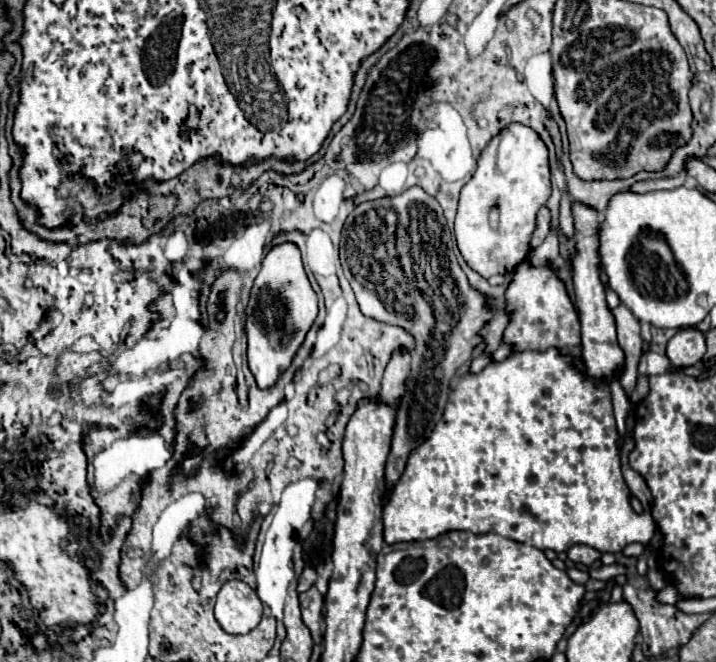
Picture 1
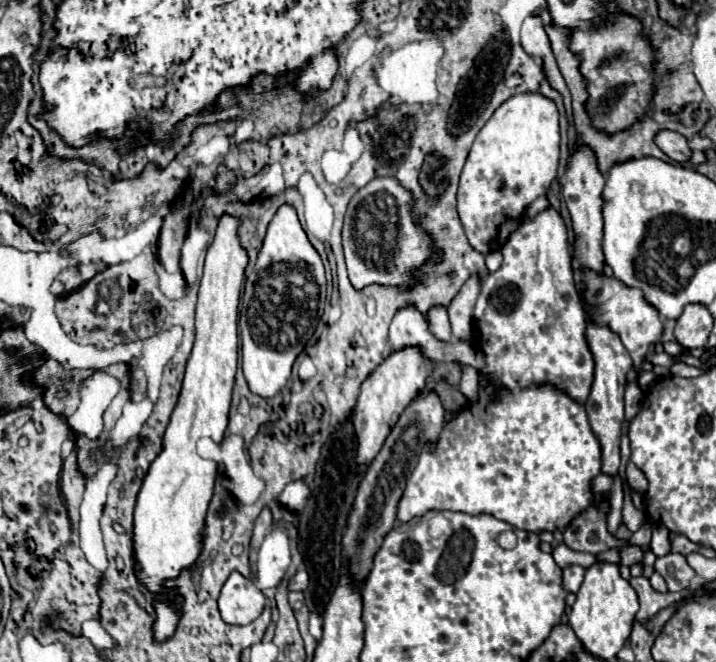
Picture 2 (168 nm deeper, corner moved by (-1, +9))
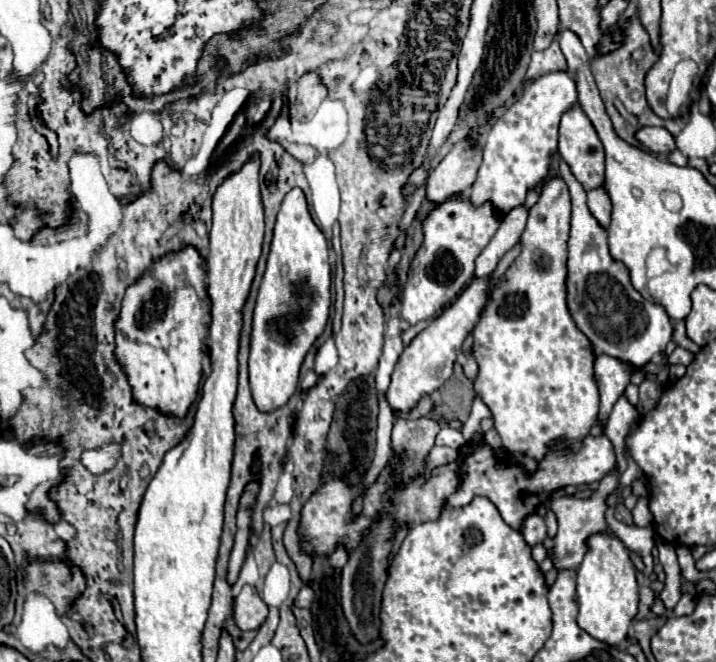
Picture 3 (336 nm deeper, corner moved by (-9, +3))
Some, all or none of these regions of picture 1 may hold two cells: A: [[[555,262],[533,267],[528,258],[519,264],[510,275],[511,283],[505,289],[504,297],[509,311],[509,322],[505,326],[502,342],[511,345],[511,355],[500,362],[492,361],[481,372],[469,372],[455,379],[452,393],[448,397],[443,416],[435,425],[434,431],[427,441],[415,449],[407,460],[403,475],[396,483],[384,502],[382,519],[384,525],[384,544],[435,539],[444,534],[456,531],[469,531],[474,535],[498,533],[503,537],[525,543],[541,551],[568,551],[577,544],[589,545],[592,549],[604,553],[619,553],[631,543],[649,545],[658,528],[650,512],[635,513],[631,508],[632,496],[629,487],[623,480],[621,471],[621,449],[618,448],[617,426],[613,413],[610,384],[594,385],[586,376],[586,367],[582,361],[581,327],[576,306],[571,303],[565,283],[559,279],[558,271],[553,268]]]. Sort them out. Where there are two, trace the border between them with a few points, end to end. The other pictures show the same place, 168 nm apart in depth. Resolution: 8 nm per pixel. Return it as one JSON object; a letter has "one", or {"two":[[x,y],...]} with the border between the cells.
{"A":{"two":[[512,354],[522,350],[541,351],[553,347],[567,354],[572,363],[585,374]]}}

